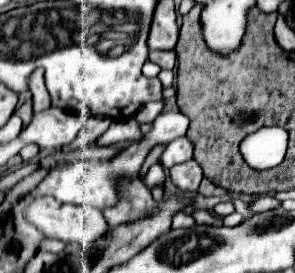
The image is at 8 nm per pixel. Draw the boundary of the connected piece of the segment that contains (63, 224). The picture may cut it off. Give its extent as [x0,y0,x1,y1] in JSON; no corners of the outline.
[27,198,109,246]

